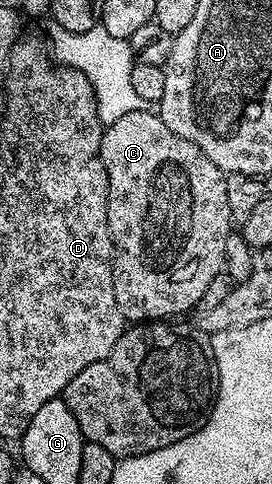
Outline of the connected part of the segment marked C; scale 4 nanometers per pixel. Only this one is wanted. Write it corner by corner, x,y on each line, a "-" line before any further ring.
153,110
133,111
124,113
115,123
109,124
102,132
100,153
104,161
104,169
108,177
106,190
106,216
110,226
110,240
114,243
114,292
116,305
120,305
122,314
130,321
166,321
171,317
182,317
185,311
193,312
197,302
204,297
204,293
212,279
224,271
224,245
232,233
232,220
228,207
228,194
225,188
226,175
192,141
172,133
168,125
164,125
161,114

